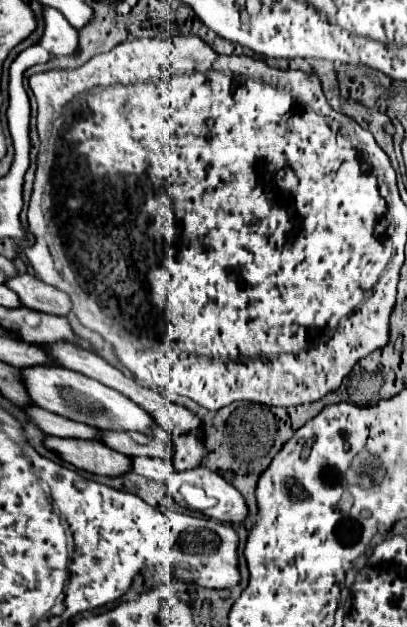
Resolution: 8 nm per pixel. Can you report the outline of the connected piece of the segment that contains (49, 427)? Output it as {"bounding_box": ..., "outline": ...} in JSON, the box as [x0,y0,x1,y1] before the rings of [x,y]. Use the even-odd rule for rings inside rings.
{"bounding_box":[25,406,101,440],"outline":[[[31,406],[25,410],[33,422],[49,436],[59,438],[79,438],[79,440],[101,440],[101,432],[97,428],[89,428],[85,424],[77,424],[73,420],[65,420],[61,416],[53,416],[51,412],[45,412],[43,408]]]}

